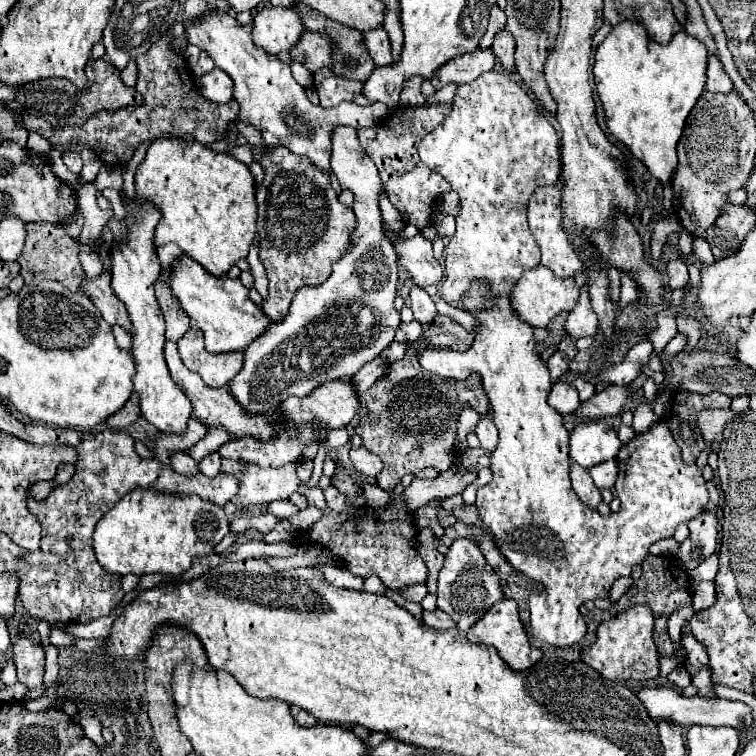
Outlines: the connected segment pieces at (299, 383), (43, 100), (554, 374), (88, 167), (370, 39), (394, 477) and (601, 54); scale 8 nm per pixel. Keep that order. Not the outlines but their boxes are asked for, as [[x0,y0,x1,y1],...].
[[229,126,401,414],[15,58,143,126],[547,352,569,382],[69,146,103,190],[363,28,393,66],[355,344,489,490],[595,22,707,186]]

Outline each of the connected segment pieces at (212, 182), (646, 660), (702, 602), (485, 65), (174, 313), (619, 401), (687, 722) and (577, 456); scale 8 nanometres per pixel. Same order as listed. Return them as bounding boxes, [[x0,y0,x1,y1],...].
[[135,140,257,276],[583,604,659,680],[691,582,715,612],[431,48,497,90],[155,280,189,342],[577,374,647,418],[637,688,753,728],[569,420,621,468]]

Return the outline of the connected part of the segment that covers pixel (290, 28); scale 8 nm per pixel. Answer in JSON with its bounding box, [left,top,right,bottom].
[253,6,303,54]

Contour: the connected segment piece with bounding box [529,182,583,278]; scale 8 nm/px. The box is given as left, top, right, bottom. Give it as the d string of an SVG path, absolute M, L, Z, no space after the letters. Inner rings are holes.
M561 182L549 188L539 188L529 200L529 228L541 248L541 264L551 268L561 278L573 278L583 270L581 258L573 252L567 232L561 222Z

